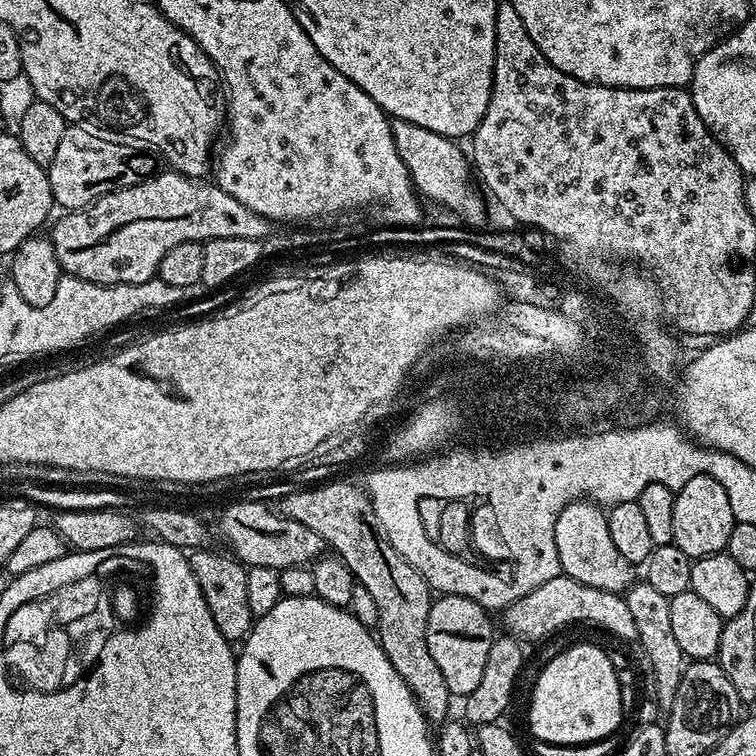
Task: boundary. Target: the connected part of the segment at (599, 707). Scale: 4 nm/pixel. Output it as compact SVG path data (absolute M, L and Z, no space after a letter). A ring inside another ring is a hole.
M576 644L573 648L568 648L565 652L560 652L544 669L540 672L540 677L536 680L536 685L532 688L532 701L528 704L528 724L532 727L533 737L537 741L544 741L548 744L565 744L565 745L580 745L590 744L602 739L611 737L619 726L620 719L626 716L626 709L622 706L622 698L620 697L622 689L619 686L618 678L616 677L617 665L612 665L612 660L599 648L596 644Z

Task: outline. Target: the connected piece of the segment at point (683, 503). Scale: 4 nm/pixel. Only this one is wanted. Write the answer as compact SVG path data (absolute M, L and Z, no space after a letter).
M706 474L690 478L686 486L675 489L674 538L672 543L682 550L682 554L693 558L723 553L728 547L730 530L735 526L734 510L730 510L730 498L722 490L722 482Z

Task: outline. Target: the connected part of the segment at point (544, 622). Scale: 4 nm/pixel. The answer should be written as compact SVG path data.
M557 574L550 582L542 582L530 594L516 600L503 609L505 633L519 638L521 641L540 640L567 624L593 624L596 628L605 628L612 636L620 640L636 640L636 627L630 609L626 607L623 595L618 592L594 590L594 586L586 586L574 578Z

